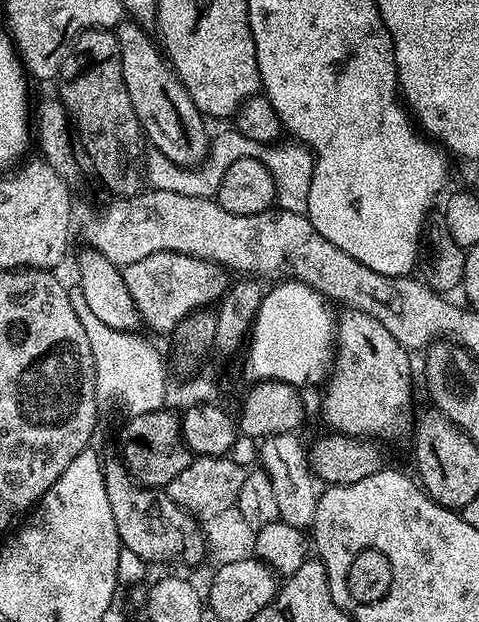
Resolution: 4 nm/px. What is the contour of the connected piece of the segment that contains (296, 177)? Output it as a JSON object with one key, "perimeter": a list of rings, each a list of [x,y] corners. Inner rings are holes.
{"perimeter":[[[228,128],[228,130],[222,131],[217,138],[215,135],[211,139],[207,158],[204,159],[201,165],[195,168],[176,166],[174,160],[170,160],[162,154],[152,152],[143,159],[142,170],[146,175],[147,185],[151,189],[178,192],[181,196],[190,196],[191,198],[215,199],[220,187],[220,178],[227,166],[234,164],[234,160],[259,158],[260,162],[270,172],[270,176],[274,176],[276,202],[279,209],[307,214],[308,201],[310,200],[310,180],[314,176],[316,159],[313,151],[303,144],[284,145],[268,144],[263,146],[261,143],[242,136],[235,128]]]}

